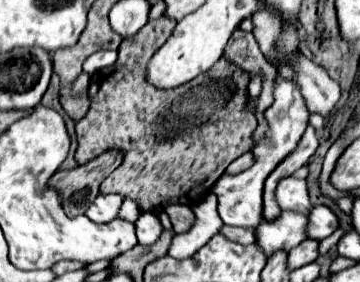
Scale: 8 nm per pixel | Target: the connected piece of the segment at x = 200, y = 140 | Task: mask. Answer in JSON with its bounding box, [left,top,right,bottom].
[74,17,256,215]

